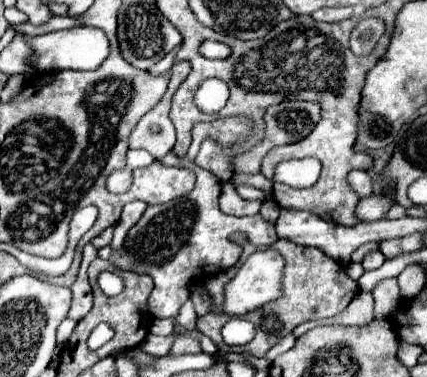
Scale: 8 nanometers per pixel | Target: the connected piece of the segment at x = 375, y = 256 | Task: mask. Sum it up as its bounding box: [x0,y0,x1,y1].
[363,251,385,269]

